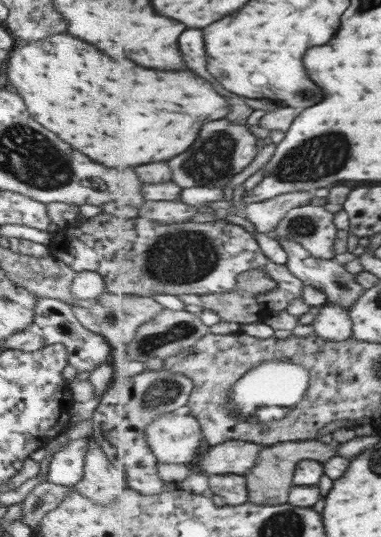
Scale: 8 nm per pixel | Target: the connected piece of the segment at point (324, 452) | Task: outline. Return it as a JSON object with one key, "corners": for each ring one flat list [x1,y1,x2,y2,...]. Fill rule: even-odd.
{"corners":[[320,440,289,441,266,447,259,454,259,460,245,474,249,492,249,502,258,505,278,506,289,502,289,494,294,486,295,470,303,460,325,463,337,455,340,444,330,442,322,444]]}

